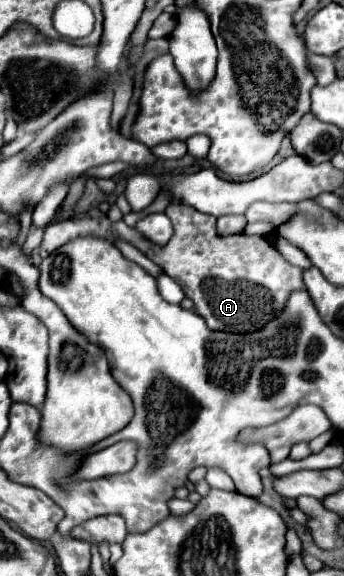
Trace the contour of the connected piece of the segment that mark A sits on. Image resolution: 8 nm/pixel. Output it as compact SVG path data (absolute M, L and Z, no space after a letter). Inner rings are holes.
M170 203L165 209L174 228L173 238L167 246L159 248L151 242L145 242L133 228L129 228L123 220L119 222L95 222L95 208L87 212L73 214L63 222L55 222L47 226L41 256L49 256L65 242L71 242L81 236L95 236L111 240L123 240L139 248L147 254L155 264L159 264L167 276L171 276L183 288L185 296L193 300L195 312L203 316L209 330L245 334L257 332L265 324L269 324L277 314L285 310L285 304L295 290L305 290L303 270L291 266L283 254L271 244L265 236L247 236L247 234L229 234L221 236L215 228L215 218L201 213L194 208ZM201 278L203 278L203 294L201 294Z

